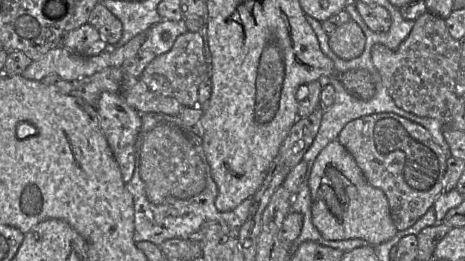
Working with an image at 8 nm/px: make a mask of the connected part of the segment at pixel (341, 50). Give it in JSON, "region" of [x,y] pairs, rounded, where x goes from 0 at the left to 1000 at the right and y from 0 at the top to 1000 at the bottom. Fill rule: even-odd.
{"region":[[[761,80],[731,96],[708,134],[714,199],[735,230],[772,218],[785,180],[787,146],[774,100]]]}

